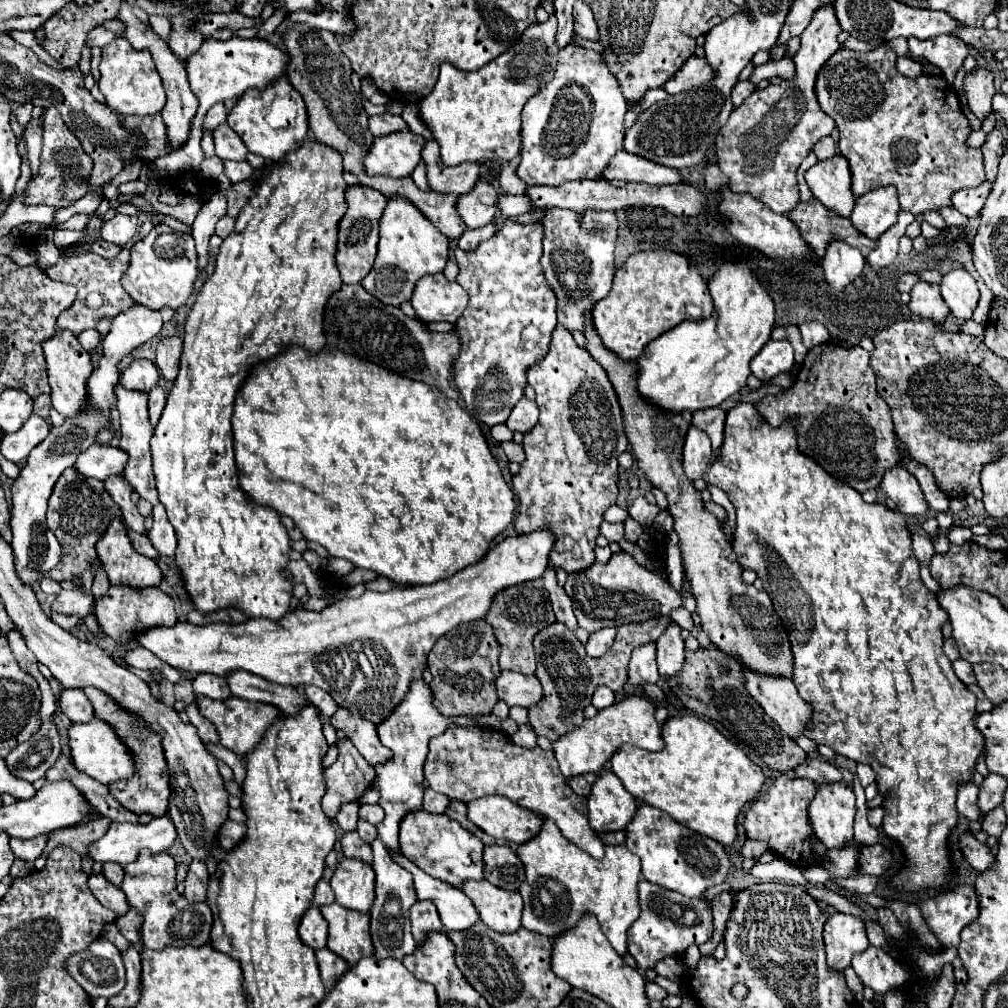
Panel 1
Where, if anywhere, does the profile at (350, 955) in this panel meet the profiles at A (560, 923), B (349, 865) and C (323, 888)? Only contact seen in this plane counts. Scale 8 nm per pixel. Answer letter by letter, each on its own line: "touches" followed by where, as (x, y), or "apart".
A: apart
B: touches (349, 908)
C: touches (327, 904)

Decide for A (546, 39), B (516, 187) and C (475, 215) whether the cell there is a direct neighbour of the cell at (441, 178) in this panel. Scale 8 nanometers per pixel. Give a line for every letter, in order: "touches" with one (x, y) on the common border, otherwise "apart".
A: touches (445, 163)
B: apart
C: touches (471, 188)

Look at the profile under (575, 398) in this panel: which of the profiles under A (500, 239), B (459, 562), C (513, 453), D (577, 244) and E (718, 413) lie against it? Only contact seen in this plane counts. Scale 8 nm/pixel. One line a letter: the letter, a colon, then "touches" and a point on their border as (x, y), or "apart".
A: touches (543, 356)
B: touches (516, 503)
C: touches (524, 452)
D: touches (564, 326)
E: apart

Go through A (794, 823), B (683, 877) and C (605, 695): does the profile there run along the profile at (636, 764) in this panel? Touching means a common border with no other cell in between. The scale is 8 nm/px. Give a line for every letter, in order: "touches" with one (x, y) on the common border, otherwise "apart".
A: touches (749, 802)
B: touches (683, 824)
C: apart

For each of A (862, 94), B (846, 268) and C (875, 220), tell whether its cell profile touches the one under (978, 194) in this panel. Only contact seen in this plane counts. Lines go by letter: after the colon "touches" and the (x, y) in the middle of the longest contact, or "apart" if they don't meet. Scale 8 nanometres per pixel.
A: touches (964, 187)
B: apart
C: apart

